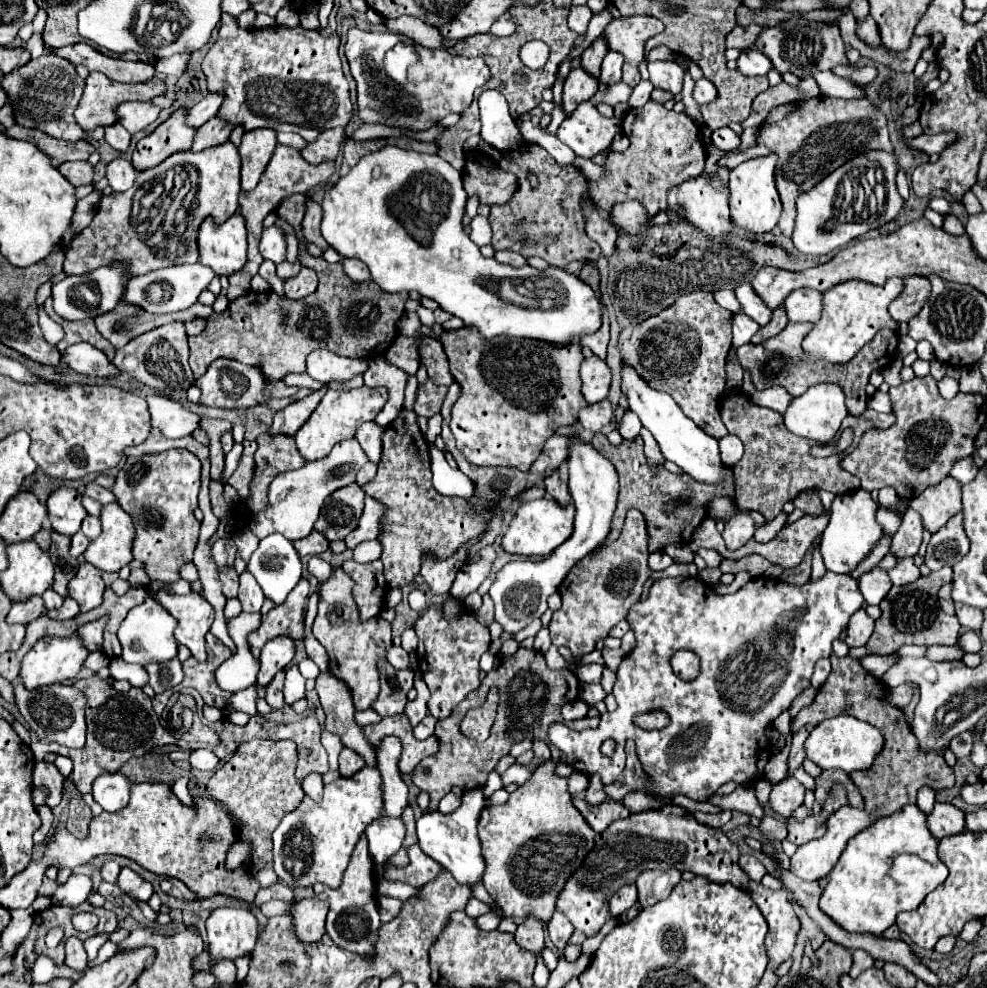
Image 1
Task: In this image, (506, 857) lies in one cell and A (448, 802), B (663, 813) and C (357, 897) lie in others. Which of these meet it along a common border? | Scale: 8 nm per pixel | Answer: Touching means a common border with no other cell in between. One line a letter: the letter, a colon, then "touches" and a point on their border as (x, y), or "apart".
A: apart
B: touches (575, 870)
C: apart

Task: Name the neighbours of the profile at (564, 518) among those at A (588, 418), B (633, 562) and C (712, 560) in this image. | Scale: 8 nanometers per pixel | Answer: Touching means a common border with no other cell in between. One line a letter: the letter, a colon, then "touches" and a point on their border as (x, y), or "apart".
A: apart
B: apart
C: apart

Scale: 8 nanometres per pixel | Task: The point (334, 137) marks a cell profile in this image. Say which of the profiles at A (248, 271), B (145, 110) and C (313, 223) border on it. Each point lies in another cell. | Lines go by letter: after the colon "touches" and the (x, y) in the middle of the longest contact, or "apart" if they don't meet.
A: touches (313, 163)
B: apart
C: apart

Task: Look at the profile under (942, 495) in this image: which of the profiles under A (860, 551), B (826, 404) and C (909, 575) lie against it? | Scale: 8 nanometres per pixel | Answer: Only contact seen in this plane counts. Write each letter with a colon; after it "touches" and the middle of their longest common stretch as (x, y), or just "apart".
A: apart
B: apart
C: apart

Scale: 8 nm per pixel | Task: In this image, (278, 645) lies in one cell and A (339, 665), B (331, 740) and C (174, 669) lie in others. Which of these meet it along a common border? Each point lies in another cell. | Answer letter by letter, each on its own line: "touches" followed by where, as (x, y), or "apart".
A: apart
B: apart
C: apart

